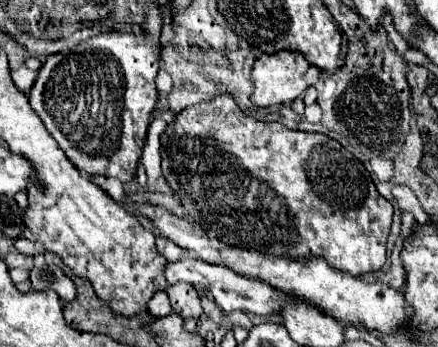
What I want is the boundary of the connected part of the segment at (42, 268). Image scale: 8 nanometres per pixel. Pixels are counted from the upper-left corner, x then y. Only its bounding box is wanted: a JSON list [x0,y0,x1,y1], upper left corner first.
[30,255,76,301]

